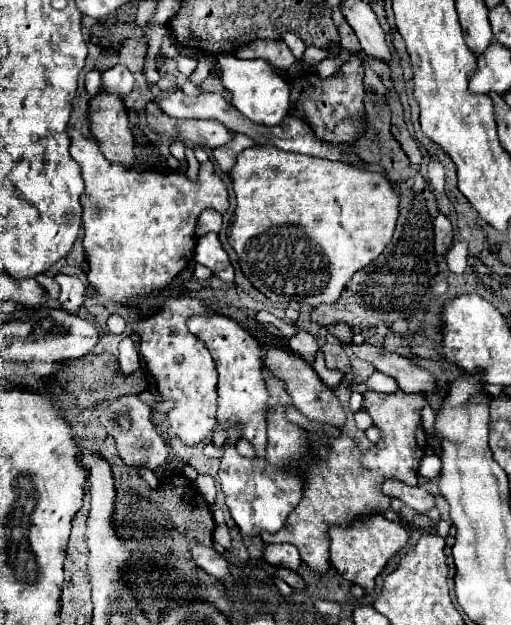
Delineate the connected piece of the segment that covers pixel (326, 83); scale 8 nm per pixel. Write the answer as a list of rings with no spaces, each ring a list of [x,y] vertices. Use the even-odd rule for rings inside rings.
[[[351,56],[349,62],[341,68],[339,74],[331,78],[319,78],[313,70],[296,76],[289,82],[290,87],[290,116],[297,116],[311,124],[313,132],[327,142],[353,142],[357,134],[361,134],[363,122],[349,122],[353,114],[363,114],[363,68],[359,58]]]

